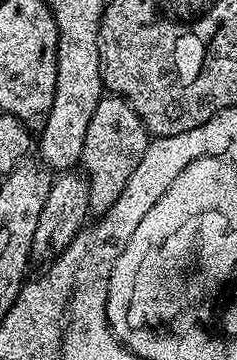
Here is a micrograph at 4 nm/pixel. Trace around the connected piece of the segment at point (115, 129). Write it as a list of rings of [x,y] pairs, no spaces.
[[[104,96],[99,99],[93,120],[89,120],[89,129],[85,131],[85,144],[79,157],[89,186],[89,206],[96,215],[106,214],[124,191],[129,176],[133,175],[137,164],[141,164],[141,156],[145,156],[148,141],[145,124],[124,98]]]

